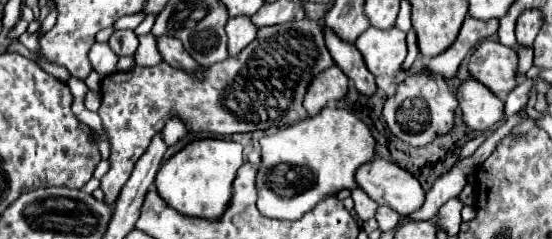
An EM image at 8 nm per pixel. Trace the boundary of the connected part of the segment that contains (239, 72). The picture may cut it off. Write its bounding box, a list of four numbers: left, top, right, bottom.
[97,20,333,204]

